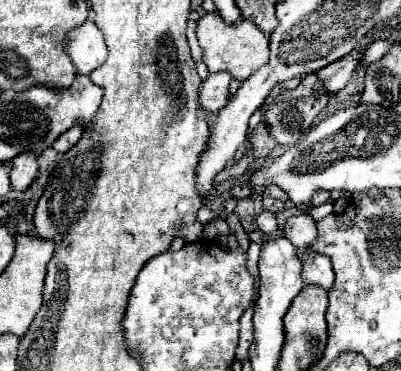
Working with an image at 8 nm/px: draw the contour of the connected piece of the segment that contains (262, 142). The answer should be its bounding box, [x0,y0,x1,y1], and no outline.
[251,121,279,157]

